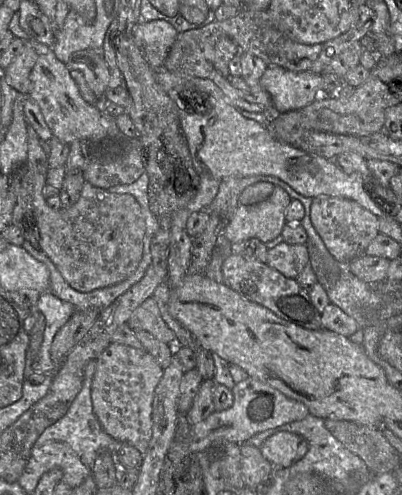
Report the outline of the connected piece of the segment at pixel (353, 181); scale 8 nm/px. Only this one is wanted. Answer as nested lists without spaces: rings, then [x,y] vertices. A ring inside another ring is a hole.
[[[166,69],[156,70],[156,79],[169,97],[177,106],[180,124],[188,142],[194,166],[199,174],[210,174],[218,180],[228,177],[246,177],[253,175],[272,175],[289,184],[297,193],[307,198],[314,198],[319,195],[329,195],[351,199],[359,203],[377,217],[385,216],[383,204],[375,201],[368,190],[368,181],[373,178],[366,178],[358,173],[346,173],[335,160],[309,153],[298,146],[285,143],[278,139],[268,124],[261,124],[256,120],[245,117],[241,110],[228,102],[222,90],[210,78],[200,78],[184,73],[176,73]],[[188,85],[188,95],[183,95],[183,87]],[[193,89],[204,89],[211,97],[211,106],[200,105],[199,102],[191,102],[188,99]]]

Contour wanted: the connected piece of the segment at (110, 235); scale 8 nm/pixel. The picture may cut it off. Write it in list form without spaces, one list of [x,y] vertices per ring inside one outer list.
[[[28,124],[27,166],[33,174],[33,206],[42,251],[56,265],[67,283],[80,292],[92,292],[98,289],[116,286],[130,278],[139,267],[144,256],[144,244],[147,236],[147,223],[143,208],[130,194],[116,194],[106,189],[84,182],[79,200],[70,208],[54,210],[47,203],[44,188],[47,185],[48,156],[41,146],[41,139]]]

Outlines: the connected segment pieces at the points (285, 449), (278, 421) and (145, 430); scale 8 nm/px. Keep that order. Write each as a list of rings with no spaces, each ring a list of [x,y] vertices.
[[[282,432],[268,439],[261,451],[274,465],[289,469],[301,461],[310,449],[308,440],[296,433]]]
[[[253,379],[239,384],[235,402],[231,409],[214,412],[204,421],[193,425],[189,450],[191,452],[202,452],[214,442],[243,444],[258,433],[302,421],[308,415],[309,411],[302,403],[289,398],[282,391],[264,381]]]
[[[114,342],[96,360],[97,372],[92,384],[92,402],[96,417],[109,436],[120,442],[129,443],[144,455],[153,435],[154,397],[167,378],[167,369],[146,351]]]

